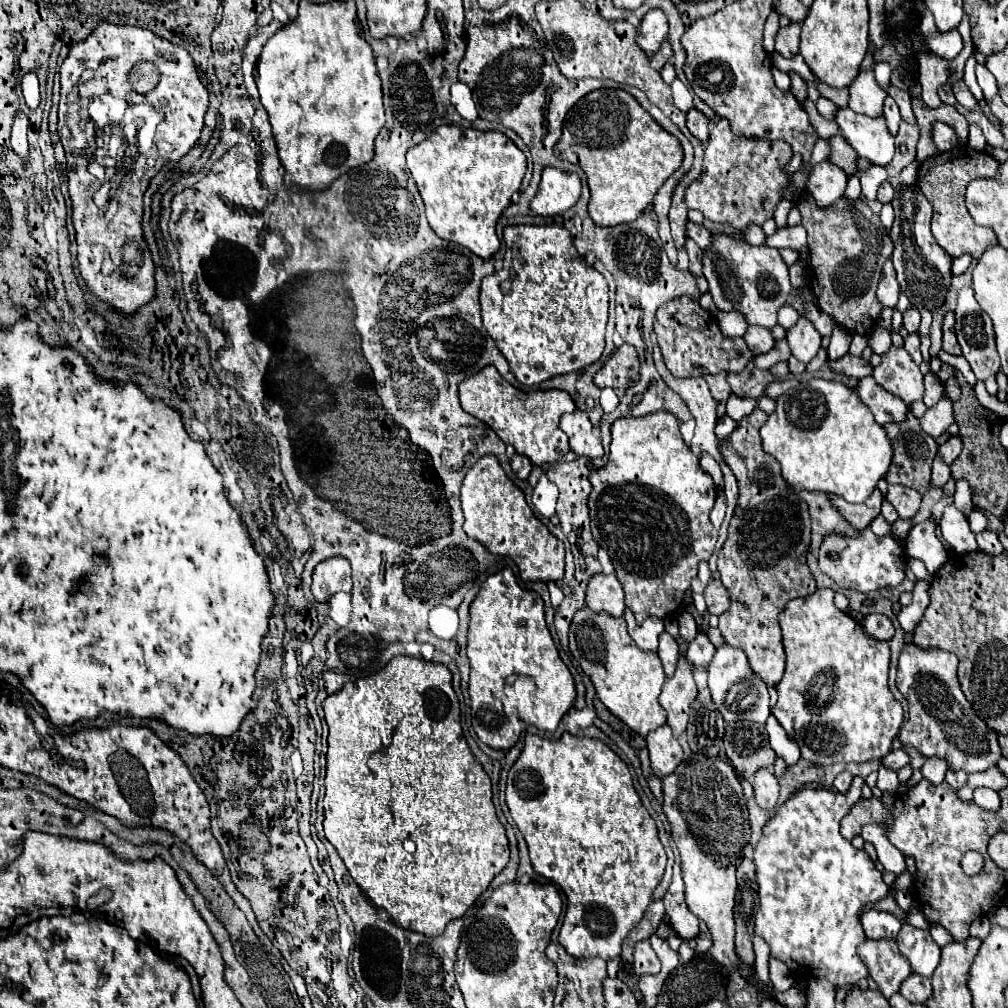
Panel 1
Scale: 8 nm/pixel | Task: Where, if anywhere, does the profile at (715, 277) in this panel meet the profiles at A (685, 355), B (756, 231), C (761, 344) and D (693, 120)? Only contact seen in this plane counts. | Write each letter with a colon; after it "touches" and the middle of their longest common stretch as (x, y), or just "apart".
A: touches (738, 311)
B: touches (751, 243)
C: touches (760, 326)
D: apart

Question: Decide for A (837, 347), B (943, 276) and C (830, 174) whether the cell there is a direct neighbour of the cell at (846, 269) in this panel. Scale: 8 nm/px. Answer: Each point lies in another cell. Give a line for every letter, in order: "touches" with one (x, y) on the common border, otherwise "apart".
A: touches (844, 328)
B: touches (892, 243)
C: touches (816, 200)

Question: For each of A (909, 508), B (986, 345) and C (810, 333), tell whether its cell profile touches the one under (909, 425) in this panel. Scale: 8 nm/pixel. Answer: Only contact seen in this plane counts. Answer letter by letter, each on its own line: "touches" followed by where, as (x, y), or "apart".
A: touches (907, 486)
B: apart
C: apart

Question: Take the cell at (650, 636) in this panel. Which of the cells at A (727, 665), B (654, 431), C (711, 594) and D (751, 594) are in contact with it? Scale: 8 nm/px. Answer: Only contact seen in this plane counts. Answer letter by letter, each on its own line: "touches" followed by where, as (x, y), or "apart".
A: apart
B: touches (643, 619)
C: apart
D: apart

